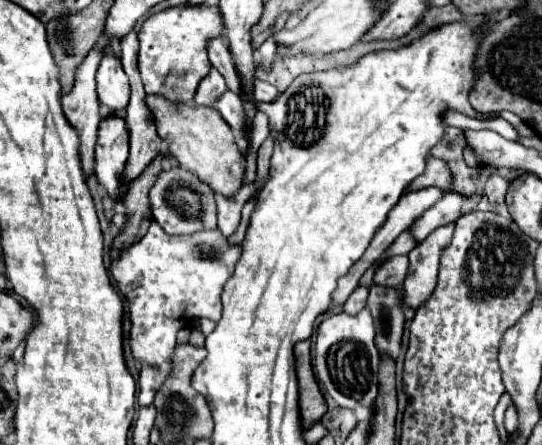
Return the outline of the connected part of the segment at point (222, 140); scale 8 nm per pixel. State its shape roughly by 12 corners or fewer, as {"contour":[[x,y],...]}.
{"contour":[[148,95],[158,135],[214,193],[244,187],[244,155],[214,107]]}

